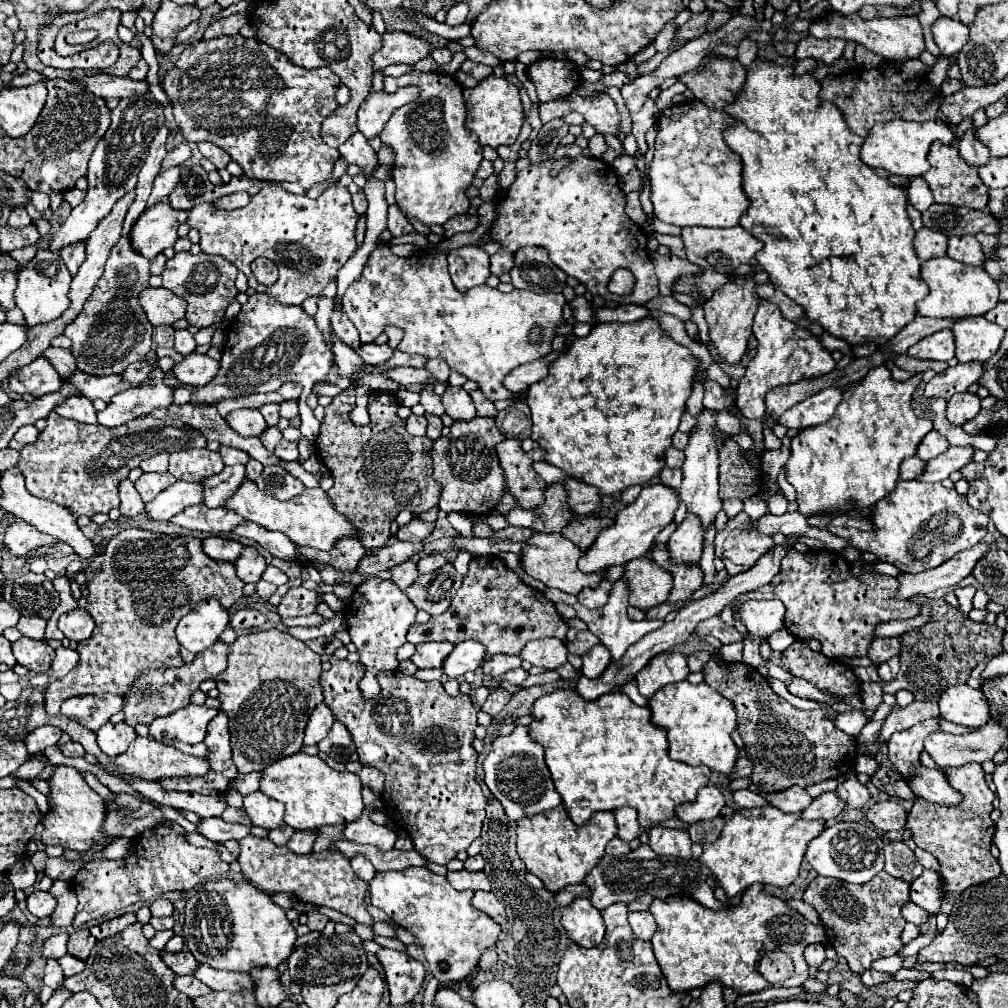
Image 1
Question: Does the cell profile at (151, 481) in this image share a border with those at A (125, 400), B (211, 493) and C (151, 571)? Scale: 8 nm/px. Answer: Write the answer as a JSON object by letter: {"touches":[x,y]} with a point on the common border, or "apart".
{"A":"apart","B":"apart","C":"apart"}

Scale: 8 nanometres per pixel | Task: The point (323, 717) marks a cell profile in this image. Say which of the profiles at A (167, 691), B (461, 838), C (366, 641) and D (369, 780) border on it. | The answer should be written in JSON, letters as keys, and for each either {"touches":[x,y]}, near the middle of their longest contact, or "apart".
{"A":"apart","B":{"touches":[330,709]},"C":"apart","D":"apart"}

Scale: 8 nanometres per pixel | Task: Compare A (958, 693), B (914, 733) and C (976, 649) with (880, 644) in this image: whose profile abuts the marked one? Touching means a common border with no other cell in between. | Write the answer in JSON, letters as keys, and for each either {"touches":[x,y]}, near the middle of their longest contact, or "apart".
{"A":"apart","B":"apart","C":{"touches":[901,646]}}

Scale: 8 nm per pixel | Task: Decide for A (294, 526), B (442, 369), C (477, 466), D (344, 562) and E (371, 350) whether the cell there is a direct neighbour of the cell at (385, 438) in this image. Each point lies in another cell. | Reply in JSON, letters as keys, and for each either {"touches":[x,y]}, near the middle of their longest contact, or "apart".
{"A":{"touches":[341,514]},"B":"apart","C":{"touches":[432,474]},"D":{"touches":[360,542]},"E":"apart"}

